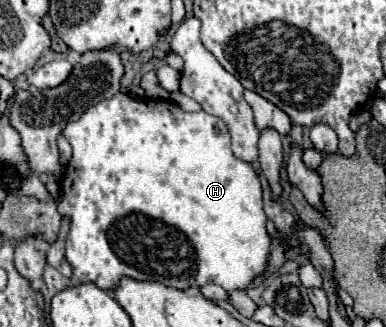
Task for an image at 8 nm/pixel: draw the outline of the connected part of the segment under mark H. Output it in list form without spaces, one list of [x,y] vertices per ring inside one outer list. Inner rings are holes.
[[[118,92],[114,98],[98,102],[96,106],[88,108],[80,120],[70,122],[62,132],[68,142],[74,148],[74,154],[70,162],[64,168],[64,174],[60,178],[60,198],[58,198],[58,210],[60,216],[70,218],[70,232],[66,238],[66,260],[72,266],[74,276],[78,276],[80,282],[94,282],[102,290],[114,290],[120,284],[120,278],[128,276],[134,280],[154,280],[164,286],[172,286],[178,290],[186,290],[190,286],[204,286],[214,280],[214,284],[222,286],[226,292],[234,290],[246,290],[250,282],[260,276],[268,268],[270,258],[270,244],[272,236],[266,232],[266,212],[262,204],[262,186],[260,178],[254,172],[250,162],[244,162],[236,158],[230,150],[230,134],[226,130],[226,124],[200,110],[200,112],[184,112],[178,108],[172,100],[152,100],[152,98],[130,98],[122,92]]]

